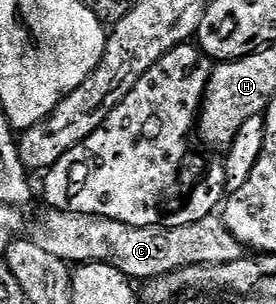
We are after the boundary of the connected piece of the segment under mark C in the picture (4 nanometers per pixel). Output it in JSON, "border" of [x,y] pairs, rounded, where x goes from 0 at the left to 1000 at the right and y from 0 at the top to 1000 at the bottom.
{"border":[[[163,688],[109,740],[98,773],[127,806],[141,806],[141,819],[188,832],[232,865],[384,865],[431,885],[475,924],[558,918],[609,891],[645,891],[692,872],[808,872],[822,859],[866,859],[880,836],[873,796],[837,766],[812,717],[786,701],[736,714],[736,727],[707,727],[692,740],[493,747],[355,707]]]}

